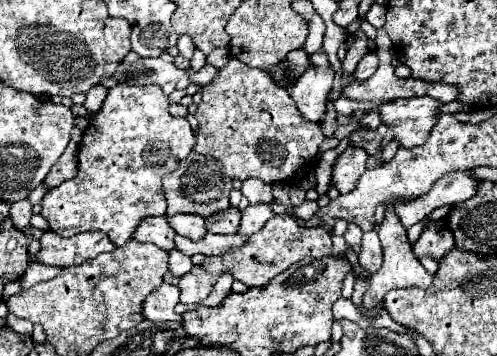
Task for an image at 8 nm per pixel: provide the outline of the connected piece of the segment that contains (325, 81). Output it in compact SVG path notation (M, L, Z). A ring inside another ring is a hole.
M324 51L310 55L310 61L314 67L308 73L304 73L288 93L296 101L300 115L306 121L318 123L326 111L326 99L332 89L334 73Z

